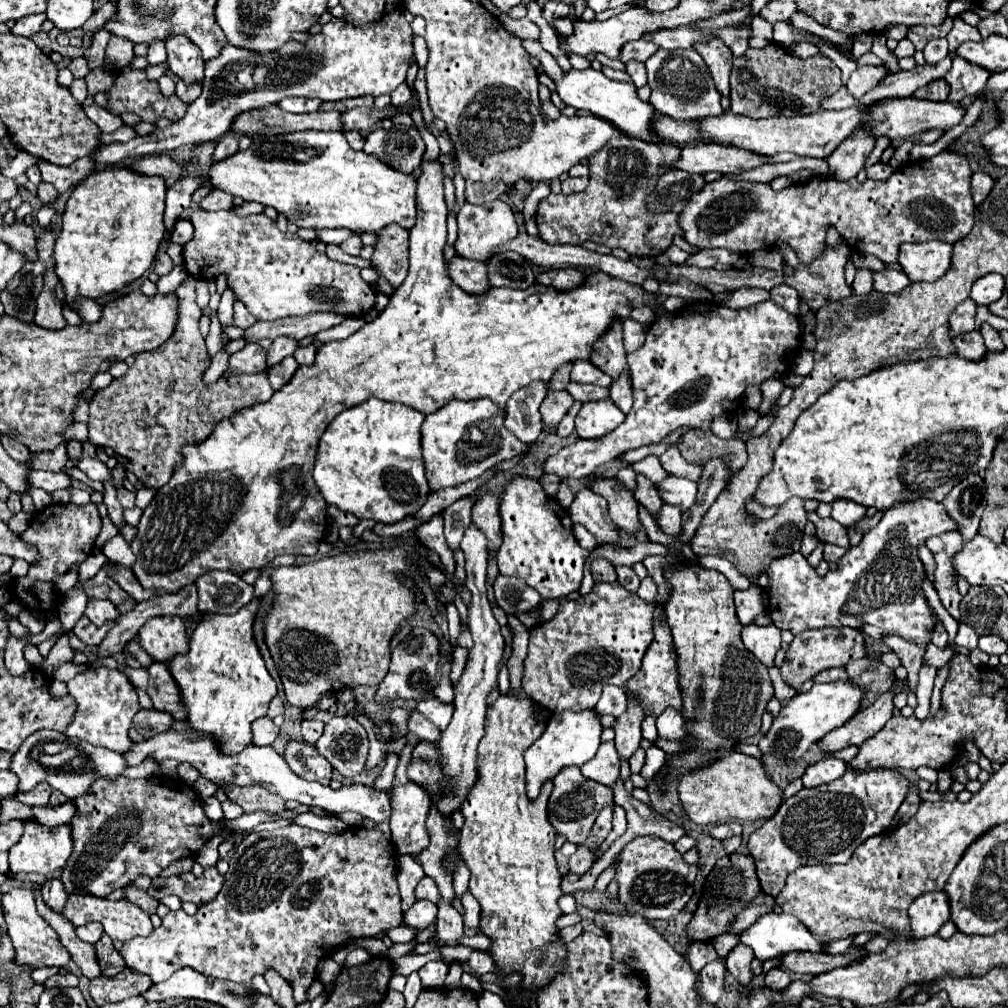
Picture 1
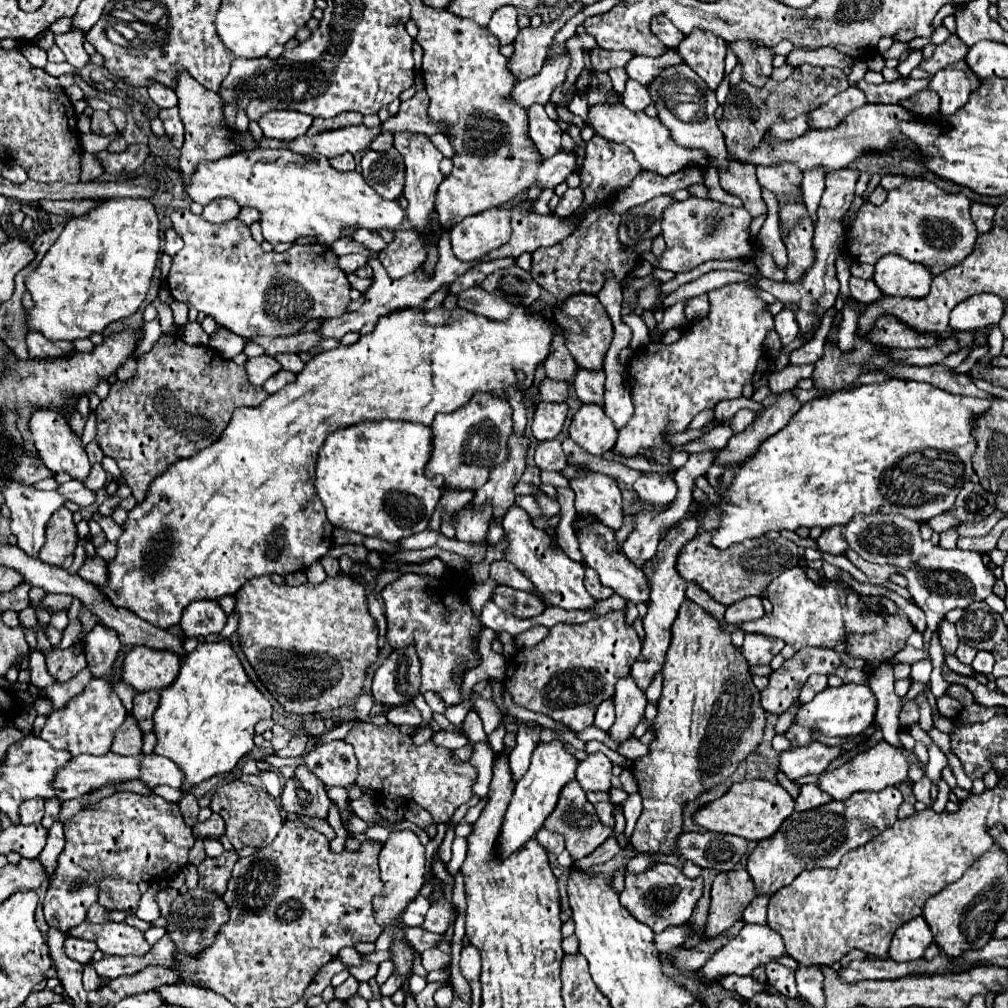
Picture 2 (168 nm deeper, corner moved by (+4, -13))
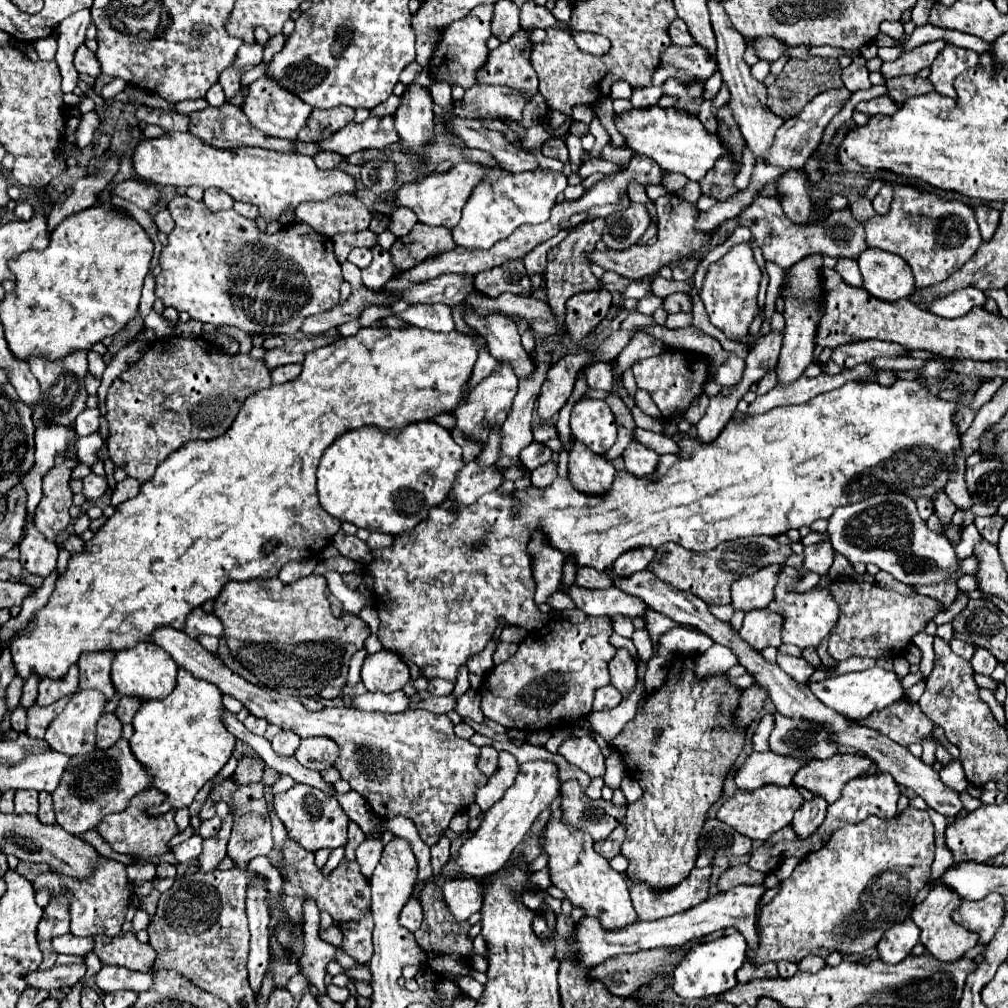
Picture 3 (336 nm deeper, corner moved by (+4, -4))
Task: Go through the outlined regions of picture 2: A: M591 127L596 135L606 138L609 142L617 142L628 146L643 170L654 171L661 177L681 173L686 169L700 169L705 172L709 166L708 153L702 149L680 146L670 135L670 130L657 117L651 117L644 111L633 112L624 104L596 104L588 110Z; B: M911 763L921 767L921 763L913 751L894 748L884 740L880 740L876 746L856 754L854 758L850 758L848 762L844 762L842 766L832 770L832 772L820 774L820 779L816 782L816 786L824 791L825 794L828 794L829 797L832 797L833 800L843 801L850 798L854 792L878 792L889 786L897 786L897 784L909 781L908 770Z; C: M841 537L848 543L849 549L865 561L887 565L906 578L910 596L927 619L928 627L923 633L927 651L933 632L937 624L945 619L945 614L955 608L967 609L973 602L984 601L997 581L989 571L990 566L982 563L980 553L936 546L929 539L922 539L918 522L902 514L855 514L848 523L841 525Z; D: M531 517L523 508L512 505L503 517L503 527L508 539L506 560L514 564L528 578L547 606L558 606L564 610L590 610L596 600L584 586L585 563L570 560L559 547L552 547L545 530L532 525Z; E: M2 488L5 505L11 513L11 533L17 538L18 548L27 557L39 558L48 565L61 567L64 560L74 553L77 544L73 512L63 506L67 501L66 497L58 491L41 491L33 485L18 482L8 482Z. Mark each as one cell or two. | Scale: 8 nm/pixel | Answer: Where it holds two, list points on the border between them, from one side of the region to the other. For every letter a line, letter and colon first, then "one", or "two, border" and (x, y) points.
A: one
B: one
C: one
D: one
E: two, border (62, 506), (47, 520), (44, 529), (44, 543), (39, 550), (39, 557)

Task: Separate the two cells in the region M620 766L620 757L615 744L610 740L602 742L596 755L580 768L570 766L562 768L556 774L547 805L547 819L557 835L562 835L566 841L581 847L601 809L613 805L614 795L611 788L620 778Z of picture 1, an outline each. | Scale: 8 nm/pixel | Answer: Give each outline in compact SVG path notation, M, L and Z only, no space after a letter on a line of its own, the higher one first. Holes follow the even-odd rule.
M613 741L601 743L596 755L587 763L580 766L586 779L596 781L610 788L620 778L621 760Z
M578 767L562 768L553 780L553 791L547 805L547 819L557 835L562 835L566 841L581 847L601 809L613 805L613 800L613 790L610 787L586 779Z

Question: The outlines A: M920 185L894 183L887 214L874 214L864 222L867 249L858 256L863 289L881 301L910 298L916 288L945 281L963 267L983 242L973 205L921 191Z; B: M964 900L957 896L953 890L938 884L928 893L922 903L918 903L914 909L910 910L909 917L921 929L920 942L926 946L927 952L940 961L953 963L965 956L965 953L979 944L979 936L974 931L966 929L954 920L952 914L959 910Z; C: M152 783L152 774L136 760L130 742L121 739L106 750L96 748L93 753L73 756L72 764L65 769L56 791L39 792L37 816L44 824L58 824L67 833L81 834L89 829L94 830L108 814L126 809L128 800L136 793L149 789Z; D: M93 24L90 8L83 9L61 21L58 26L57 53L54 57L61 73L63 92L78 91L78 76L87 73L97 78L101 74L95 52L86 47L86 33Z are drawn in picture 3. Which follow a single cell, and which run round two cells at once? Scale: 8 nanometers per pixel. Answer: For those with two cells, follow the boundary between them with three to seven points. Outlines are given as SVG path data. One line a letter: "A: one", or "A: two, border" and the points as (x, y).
A: two, border (867, 248), (876, 247), (900, 256), (911, 269), (916, 287)
B: one
C: two, border (52, 793), (53, 808), (55, 823)
D: two, border (84, 44), (81, 44), (75, 50), (72, 58), (73, 66), (79, 73)

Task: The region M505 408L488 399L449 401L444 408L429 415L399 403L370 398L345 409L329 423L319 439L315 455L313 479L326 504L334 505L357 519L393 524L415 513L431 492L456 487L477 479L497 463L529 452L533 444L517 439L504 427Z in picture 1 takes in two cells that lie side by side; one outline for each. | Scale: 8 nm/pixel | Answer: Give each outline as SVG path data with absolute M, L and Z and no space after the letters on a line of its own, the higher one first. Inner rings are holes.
M370 398L345 409L329 423L319 439L315 455L313 479L326 504L334 505L357 519L393 524L415 513L431 494L425 477L421 452L421 426L426 415L399 403Z
M488 399L449 401L444 408L426 415L421 426L421 452L431 492L477 479L497 463L529 452L534 445L520 441L506 430L505 415L505 408Z

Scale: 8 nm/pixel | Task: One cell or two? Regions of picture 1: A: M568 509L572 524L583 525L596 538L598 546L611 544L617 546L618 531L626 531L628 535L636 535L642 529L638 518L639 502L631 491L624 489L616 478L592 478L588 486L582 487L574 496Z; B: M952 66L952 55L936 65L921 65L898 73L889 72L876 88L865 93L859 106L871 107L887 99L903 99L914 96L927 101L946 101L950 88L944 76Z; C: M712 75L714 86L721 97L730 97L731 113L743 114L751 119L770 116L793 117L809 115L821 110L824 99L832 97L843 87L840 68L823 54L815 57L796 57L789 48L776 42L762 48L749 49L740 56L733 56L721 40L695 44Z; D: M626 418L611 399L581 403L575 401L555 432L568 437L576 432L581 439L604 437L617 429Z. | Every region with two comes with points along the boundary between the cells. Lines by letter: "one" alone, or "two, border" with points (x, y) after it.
A: two, border (588, 485), (604, 499), (608, 516), (618, 530)
B: two, border (943, 78), (937, 78), (931, 83), (921, 86), (913, 93), (914, 95)
C: two, border (733, 56), (728, 78), (729, 95)
D: two, border (583, 403), (574, 420), (575, 431)

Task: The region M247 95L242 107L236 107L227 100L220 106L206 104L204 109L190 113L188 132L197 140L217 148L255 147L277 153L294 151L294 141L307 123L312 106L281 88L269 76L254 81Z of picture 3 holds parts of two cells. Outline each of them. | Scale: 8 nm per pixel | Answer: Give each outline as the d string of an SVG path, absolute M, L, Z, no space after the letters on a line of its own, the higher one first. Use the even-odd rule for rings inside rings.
M262 76L250 85L250 90L245 97L242 111L248 116L248 120L255 125L260 132L268 136L282 138L284 140L295 141L297 135L307 123L313 108L308 103L304 103L286 89L281 88L280 84L273 81L269 76Z
M228 100L220 106L206 104L204 109L190 113L188 132L197 137L197 140L217 148L255 147L277 151L277 153L289 153L295 150L294 141L268 136L268 134L260 132L260 129L257 129L248 120L248 116L242 111L242 107L236 107Z

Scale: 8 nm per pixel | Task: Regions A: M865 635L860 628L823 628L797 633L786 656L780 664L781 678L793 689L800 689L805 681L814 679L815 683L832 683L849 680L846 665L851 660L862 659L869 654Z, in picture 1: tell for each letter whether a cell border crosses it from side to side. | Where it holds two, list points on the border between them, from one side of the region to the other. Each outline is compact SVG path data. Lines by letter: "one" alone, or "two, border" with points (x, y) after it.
A: two, border (844, 668), (826, 668), (812, 678)

